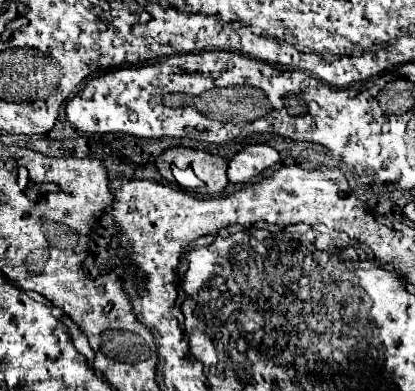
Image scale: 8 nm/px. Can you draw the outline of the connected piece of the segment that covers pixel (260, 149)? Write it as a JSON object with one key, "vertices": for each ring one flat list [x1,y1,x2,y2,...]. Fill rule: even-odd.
{"vertices":[[266,143,246,145,228,161,228,179,232,183,248,183,250,177,278,163,278,159,278,151]]}

